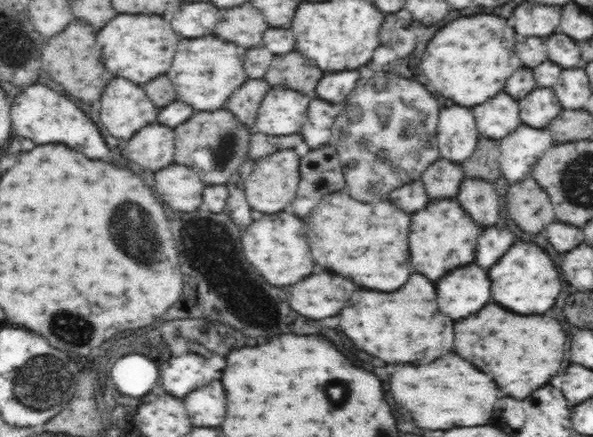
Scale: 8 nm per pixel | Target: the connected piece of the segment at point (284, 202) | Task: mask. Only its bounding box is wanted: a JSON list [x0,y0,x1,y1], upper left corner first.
[244,148,301,214]

